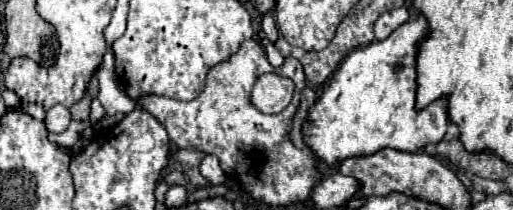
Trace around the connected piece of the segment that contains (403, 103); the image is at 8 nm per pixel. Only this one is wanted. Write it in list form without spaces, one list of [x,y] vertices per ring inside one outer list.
[[[419,16],[417,20],[401,24],[385,40],[373,40],[365,48],[351,50],[347,58],[339,64],[335,74],[329,78],[329,84],[325,84],[317,102],[309,108],[309,116],[301,130],[305,144],[329,168],[337,168],[343,160],[351,156],[371,156],[383,148],[417,152],[423,150],[427,144],[437,144],[443,140],[445,130],[449,126],[445,98],[429,104],[421,112],[415,110],[415,90],[417,90],[415,56],[417,56],[417,42],[425,34],[427,34],[427,22],[423,16]]]

